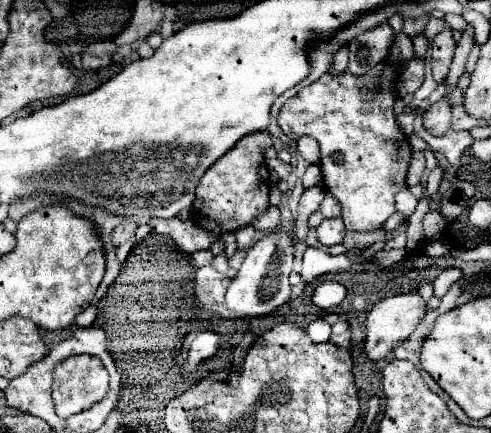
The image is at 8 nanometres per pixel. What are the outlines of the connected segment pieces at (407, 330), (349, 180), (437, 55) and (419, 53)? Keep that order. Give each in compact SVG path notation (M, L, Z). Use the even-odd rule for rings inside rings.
M406 293L406 295L396 295L396 297L388 297L380 303L376 303L372 307L372 311L368 313L368 321L366 321L366 341L364 341L364 353L372 363L380 363L386 361L388 355L404 341L410 337L410 333L418 327L420 319L424 317L424 309L426 303L416 295L416 293Z
M390 61L374 67L372 83L360 81L360 77L352 77L350 73L338 77L324 73L280 109L278 125L290 139L312 135L320 143L324 189L338 199L346 231L372 231L382 227L396 211L396 193L408 189L406 175L412 149L392 113L392 105L398 99L398 77L400 69ZM332 153L342 153L342 165L334 165Z
M446 29L434 37L432 49L430 49L430 67L432 67L432 77L436 79L436 83L444 83L452 57L454 57L454 51L456 51L456 41L454 41L450 29Z
M424 33L414 35L412 43L414 43L414 55L416 57L426 57L428 55L428 37Z

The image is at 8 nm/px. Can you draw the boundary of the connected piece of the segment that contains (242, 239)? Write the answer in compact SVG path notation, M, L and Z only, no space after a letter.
M248 225L248 227L242 227L238 231L238 249L248 249L252 245L252 239L254 239L254 227Z

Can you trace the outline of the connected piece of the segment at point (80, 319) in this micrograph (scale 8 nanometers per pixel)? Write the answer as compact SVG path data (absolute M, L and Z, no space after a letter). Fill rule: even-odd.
M90 305L90 307L86 307L86 309L76 317L76 323L78 323L80 327L88 327L88 325L94 323L94 319L96 319L96 307Z

